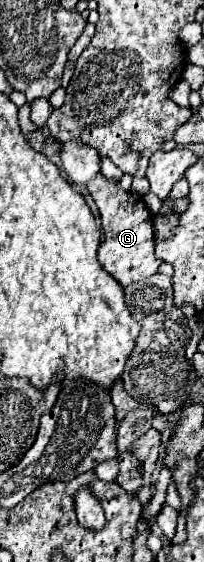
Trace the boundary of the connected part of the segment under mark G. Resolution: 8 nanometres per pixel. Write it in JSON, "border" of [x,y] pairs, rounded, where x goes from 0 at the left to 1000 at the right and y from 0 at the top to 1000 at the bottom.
{"border":[[[505,311],[436,322],[436,343],[475,361],[495,379],[495,407],[515,415],[515,429],[485,440],[485,468],[505,479],[593,507],[623,511],[632,504],[691,500],[770,486],[789,464],[750,450],[750,383],[711,368],[701,354],[603,340],[593,329],[554,319],[515,319]]]}

